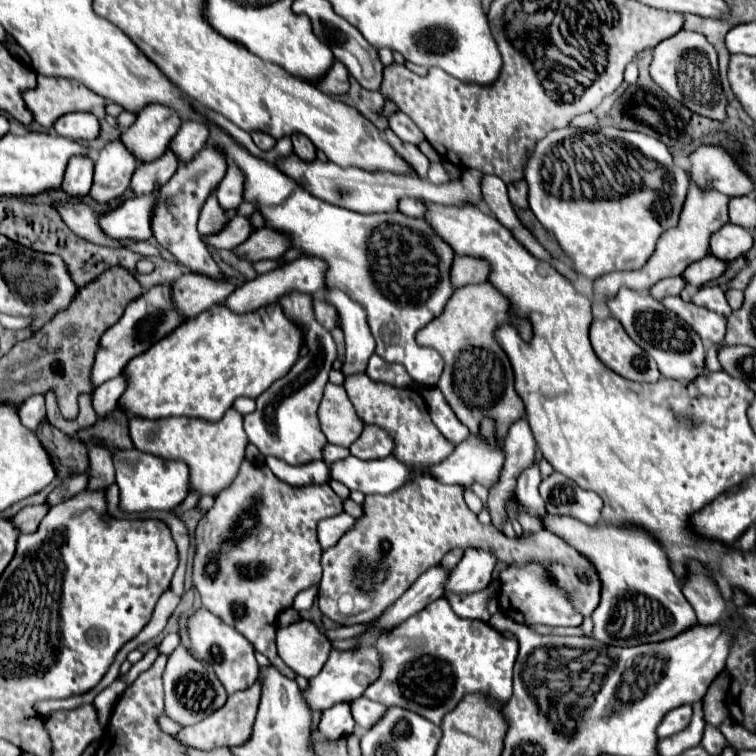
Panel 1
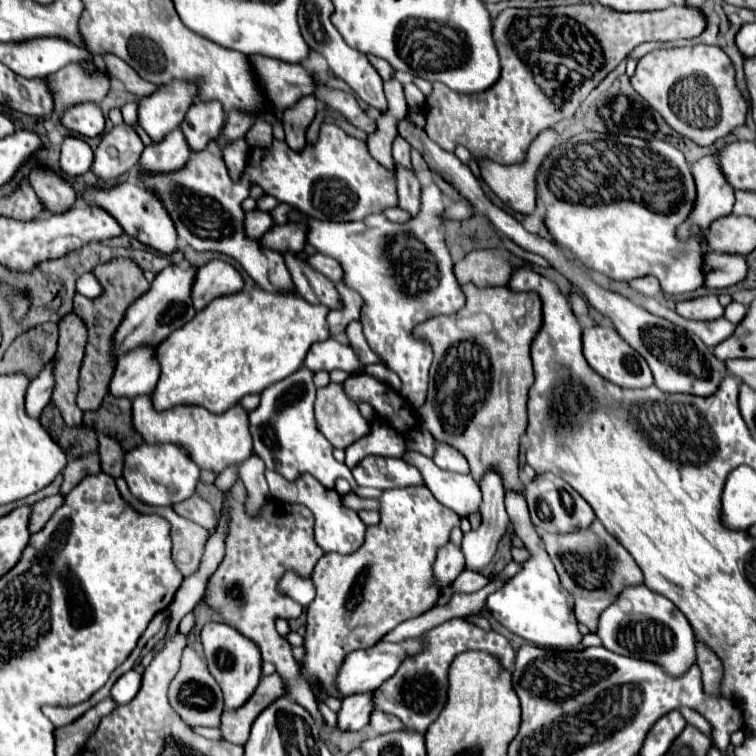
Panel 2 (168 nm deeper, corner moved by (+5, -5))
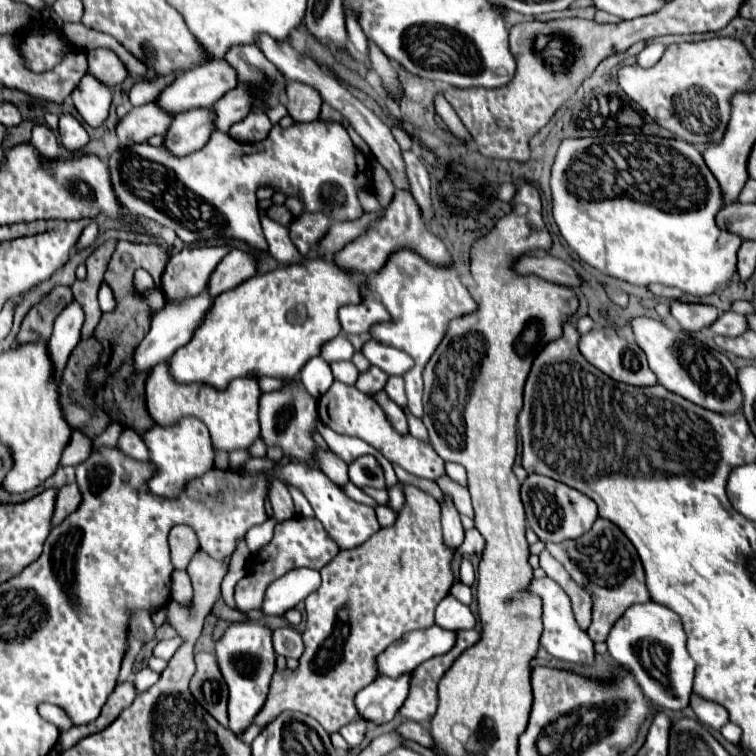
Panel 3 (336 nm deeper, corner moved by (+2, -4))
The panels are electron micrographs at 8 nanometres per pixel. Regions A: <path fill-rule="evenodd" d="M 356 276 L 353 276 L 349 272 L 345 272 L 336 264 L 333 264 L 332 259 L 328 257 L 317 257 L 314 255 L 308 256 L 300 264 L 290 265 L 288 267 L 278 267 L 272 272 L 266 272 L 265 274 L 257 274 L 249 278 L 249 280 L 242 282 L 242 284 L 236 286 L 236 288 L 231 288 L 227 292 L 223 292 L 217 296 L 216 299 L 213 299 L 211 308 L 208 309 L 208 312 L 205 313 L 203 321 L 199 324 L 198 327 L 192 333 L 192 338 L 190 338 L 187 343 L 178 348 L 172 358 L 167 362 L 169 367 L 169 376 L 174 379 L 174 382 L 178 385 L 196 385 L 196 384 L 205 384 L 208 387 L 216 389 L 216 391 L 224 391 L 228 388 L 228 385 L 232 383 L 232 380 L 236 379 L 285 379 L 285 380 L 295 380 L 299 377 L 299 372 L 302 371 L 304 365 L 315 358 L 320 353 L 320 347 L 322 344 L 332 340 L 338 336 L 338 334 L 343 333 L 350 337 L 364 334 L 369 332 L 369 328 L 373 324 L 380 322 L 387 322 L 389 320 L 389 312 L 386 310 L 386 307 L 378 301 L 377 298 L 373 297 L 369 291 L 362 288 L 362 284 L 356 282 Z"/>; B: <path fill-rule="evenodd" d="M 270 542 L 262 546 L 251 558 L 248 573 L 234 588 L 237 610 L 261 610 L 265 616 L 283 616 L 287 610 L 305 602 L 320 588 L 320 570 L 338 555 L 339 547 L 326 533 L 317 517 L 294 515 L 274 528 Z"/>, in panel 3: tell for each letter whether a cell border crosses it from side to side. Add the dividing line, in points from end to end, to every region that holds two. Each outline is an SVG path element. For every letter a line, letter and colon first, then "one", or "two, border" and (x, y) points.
A: two, border (362, 288), (357, 303), (344, 304), (338, 309), (342, 332)
B: two, border (319, 570), (303, 566), (294, 567), (286, 571), (265, 590), (261, 609)

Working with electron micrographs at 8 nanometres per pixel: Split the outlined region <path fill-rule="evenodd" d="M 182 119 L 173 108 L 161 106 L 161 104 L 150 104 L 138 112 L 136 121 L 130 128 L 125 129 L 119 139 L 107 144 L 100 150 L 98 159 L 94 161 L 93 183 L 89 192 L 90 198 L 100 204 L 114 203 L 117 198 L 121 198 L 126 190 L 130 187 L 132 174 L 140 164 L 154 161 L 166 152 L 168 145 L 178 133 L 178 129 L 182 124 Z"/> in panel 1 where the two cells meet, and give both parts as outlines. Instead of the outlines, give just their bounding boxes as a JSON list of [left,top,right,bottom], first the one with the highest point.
[[119,104,182,165],[90,139,138,204]]

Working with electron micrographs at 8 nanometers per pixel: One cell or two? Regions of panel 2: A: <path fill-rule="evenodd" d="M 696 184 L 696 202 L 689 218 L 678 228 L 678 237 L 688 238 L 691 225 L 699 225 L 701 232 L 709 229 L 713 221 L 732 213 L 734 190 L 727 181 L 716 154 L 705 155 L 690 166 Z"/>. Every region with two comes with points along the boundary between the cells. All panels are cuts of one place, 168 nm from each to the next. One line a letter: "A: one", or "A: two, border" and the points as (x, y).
A: one

